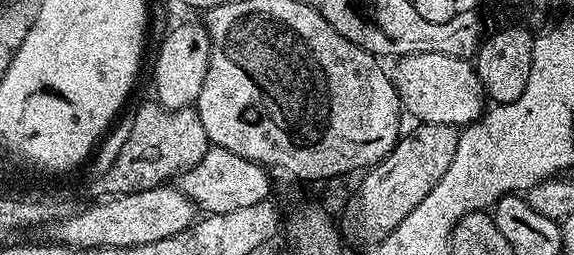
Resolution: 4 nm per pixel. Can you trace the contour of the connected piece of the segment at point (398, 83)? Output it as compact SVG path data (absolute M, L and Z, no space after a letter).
M439 52L406 54L396 59L397 67L391 70L393 86L401 97L406 115L418 123L447 124L464 128L477 121L487 110L485 89L477 75L477 67L470 59L439 56Z

